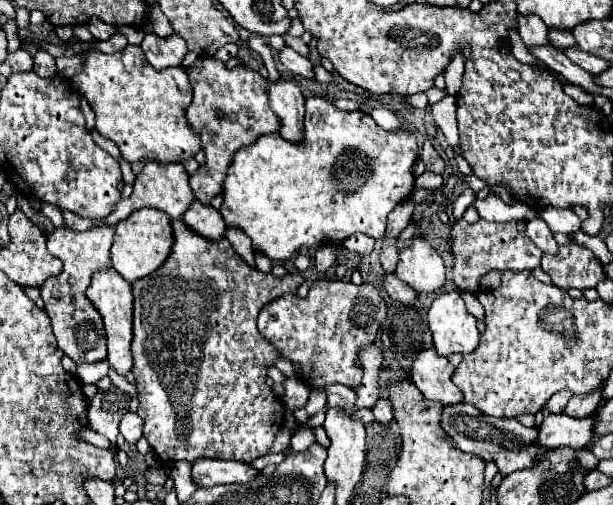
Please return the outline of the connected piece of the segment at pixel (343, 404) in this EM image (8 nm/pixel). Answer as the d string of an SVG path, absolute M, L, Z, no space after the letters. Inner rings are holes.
M328 386L326 394L328 394L328 406L336 406L336 408L344 408L344 410L354 408L356 394L354 394L352 388L348 388L348 386Z

